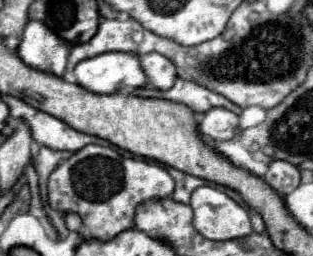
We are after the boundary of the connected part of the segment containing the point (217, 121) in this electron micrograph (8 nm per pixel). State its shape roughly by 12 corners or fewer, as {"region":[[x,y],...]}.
{"region":[[211,108],[199,120],[199,132],[217,142],[231,140],[237,116]]}

